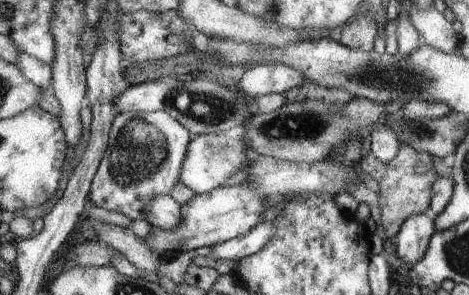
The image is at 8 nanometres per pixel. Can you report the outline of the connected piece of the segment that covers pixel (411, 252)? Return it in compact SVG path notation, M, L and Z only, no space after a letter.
M424 212L421 215L411 215L403 222L399 233L394 237L393 242L397 247L396 252L398 252L399 258L407 263L408 267L413 267L413 264L417 263L425 255L429 239L436 231L433 221Z

